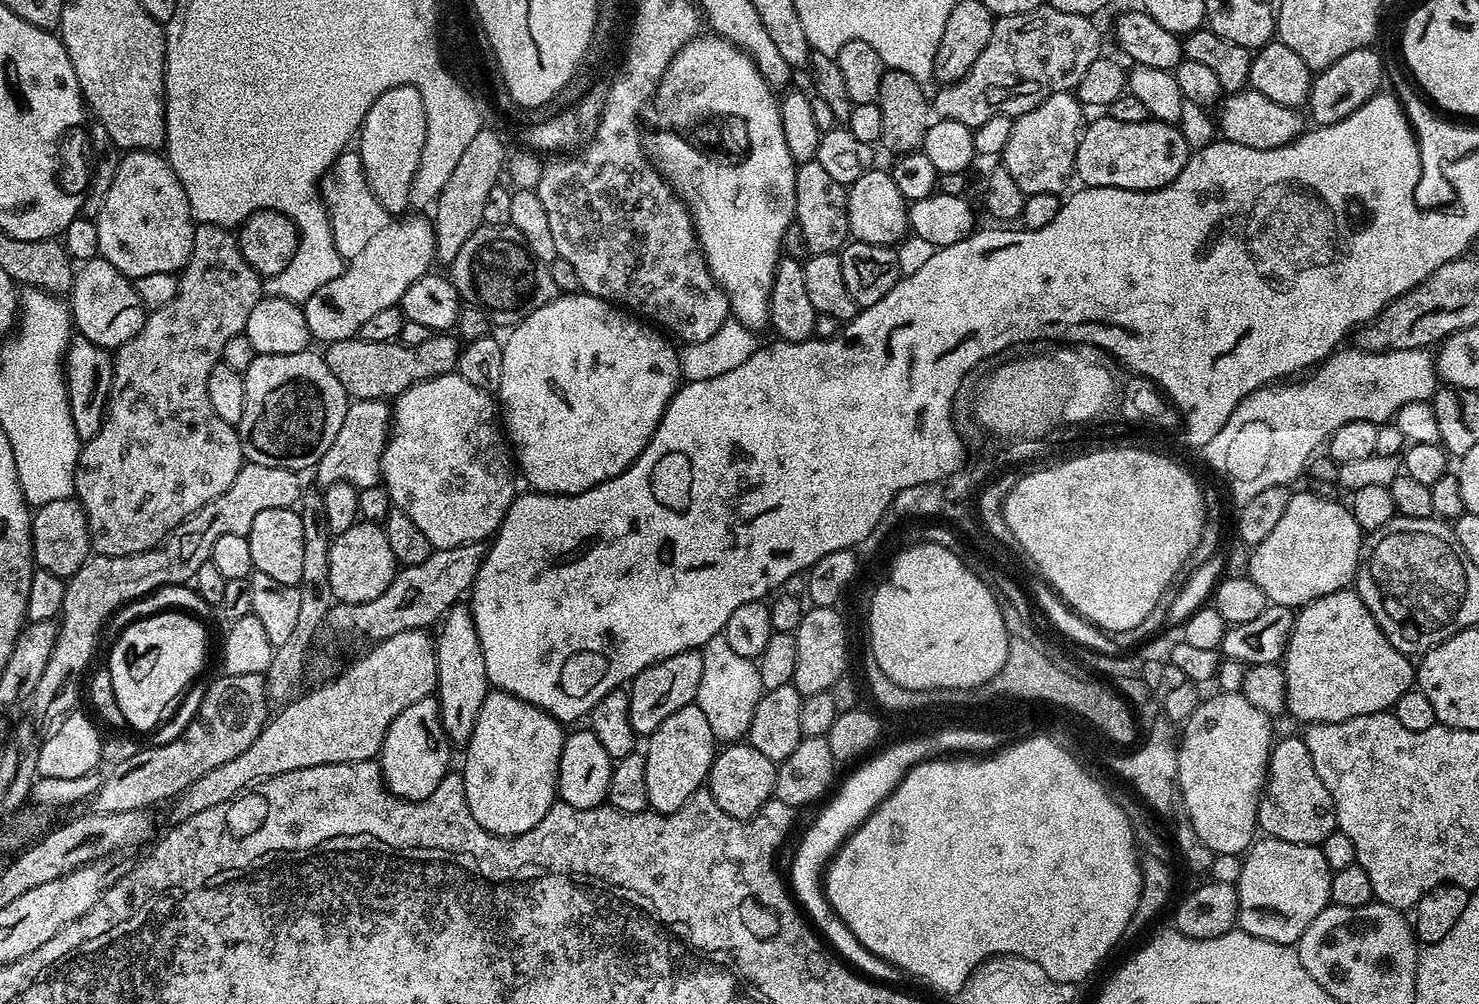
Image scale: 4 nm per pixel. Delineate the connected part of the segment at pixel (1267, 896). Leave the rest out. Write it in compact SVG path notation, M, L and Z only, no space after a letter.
M1260 838L1243 857L1242 874L1235 884L1238 894L1239 931L1263 940L1295 945L1306 926L1330 904L1333 870L1326 866L1322 850L1314 844Z

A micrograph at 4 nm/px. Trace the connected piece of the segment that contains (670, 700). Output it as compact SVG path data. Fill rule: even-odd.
M696 650L674 654L639 672L627 689L628 717L637 737L651 736L674 710L682 710L682 706L693 703L698 694L698 682L702 682L702 658Z

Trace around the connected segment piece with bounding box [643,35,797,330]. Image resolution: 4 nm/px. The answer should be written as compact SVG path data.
M711 35L699 37L695 45L706 66L724 68L734 81L734 102L748 116L750 156L743 166L709 163L690 146L657 130L643 137L644 151L664 179L688 207L700 249L720 289L728 295L728 307L747 328L760 330L769 323L771 287L776 265L782 259L783 236L796 219L794 182L797 163L786 150L777 93L768 85L758 66L744 49Z

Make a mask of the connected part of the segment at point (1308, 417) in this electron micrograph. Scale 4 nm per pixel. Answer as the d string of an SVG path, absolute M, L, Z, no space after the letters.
M1355 346L1337 350L1311 373L1309 380L1301 384L1280 382L1275 386L1265 386L1257 392L1251 392L1245 400L1230 414L1230 418L1208 445L1202 449L1204 460L1216 472L1224 475L1237 505L1250 502L1254 494L1261 490L1270 490L1270 486L1288 486L1291 480L1305 475L1308 461L1312 459L1316 448L1323 445L1346 422L1370 422L1381 425L1391 421L1402 406L1410 402L1431 401L1436 394L1438 377L1431 351L1422 348L1410 350L1390 350L1389 352L1363 352Z

